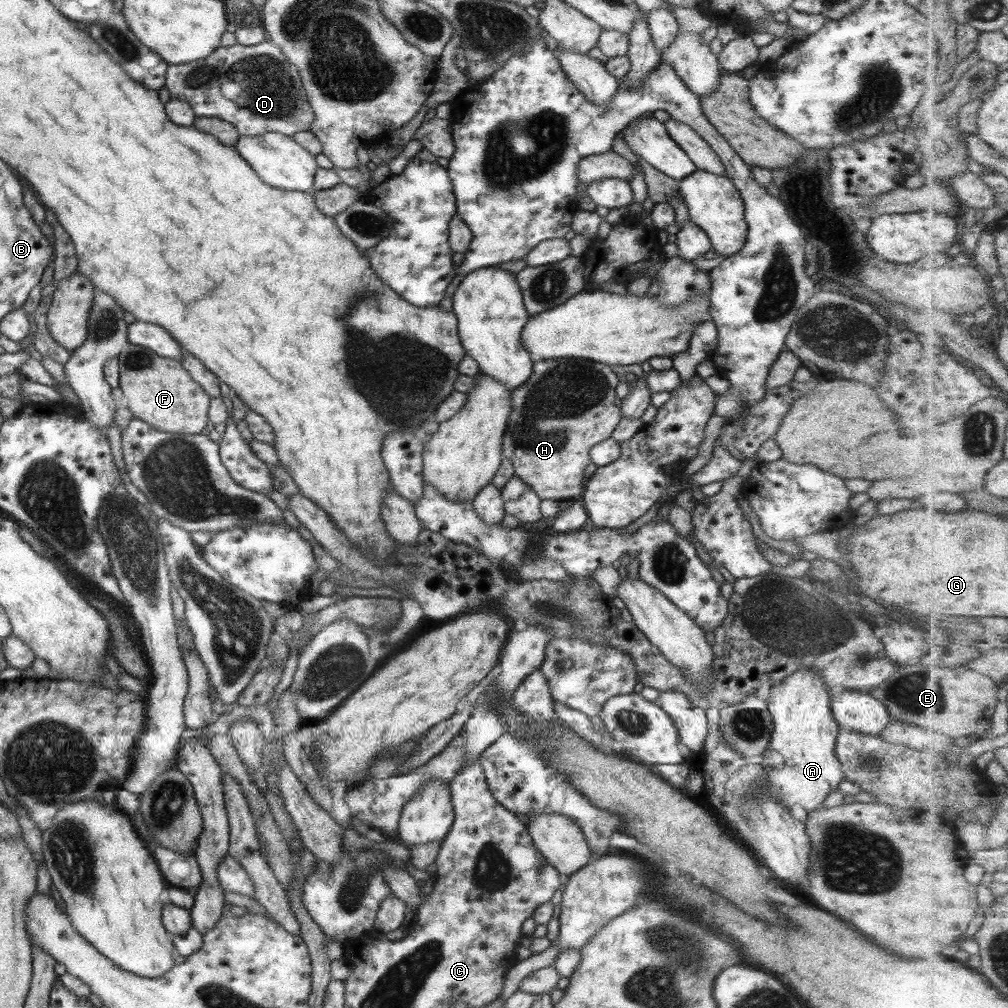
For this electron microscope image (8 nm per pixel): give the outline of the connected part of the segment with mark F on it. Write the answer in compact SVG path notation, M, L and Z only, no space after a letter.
M128 344L117 356L118 362L118 388L127 398L127 409L139 420L146 422L155 430L165 433L199 434L203 430L208 418L206 412L209 396L201 389L199 384L181 367L180 362L169 358L156 356L151 350L141 346Z

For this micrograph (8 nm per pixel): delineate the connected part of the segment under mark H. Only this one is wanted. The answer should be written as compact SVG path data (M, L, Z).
M583 358L536 359L525 384L512 390L511 412L503 433L500 454L503 459L511 461L514 475L530 486L540 500L579 500L586 481L582 472L590 464L588 450L593 443L607 439L622 418L619 407L613 404L617 384L618 376L605 363Z

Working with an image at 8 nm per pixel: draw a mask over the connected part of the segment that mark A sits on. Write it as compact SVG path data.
M800 668L786 676L781 682L774 684L768 691L766 700L767 710L770 712L772 729L768 745L760 754L759 765L764 773L764 788L766 794L775 800L775 803L791 810L793 805L801 806L805 813L821 808L829 792L837 789L837 784L844 779L840 762L834 753L835 737L839 731L837 723L833 720L829 708L829 693L820 679L818 670L814 668Z

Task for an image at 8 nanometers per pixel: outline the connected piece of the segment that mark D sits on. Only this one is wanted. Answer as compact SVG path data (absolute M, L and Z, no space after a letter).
M269 40L253 46L235 43L217 47L201 60L168 65L164 75L164 86L171 99L187 102L195 117L217 118L231 124L239 136L269 131L292 136L309 131L314 120L298 70Z

